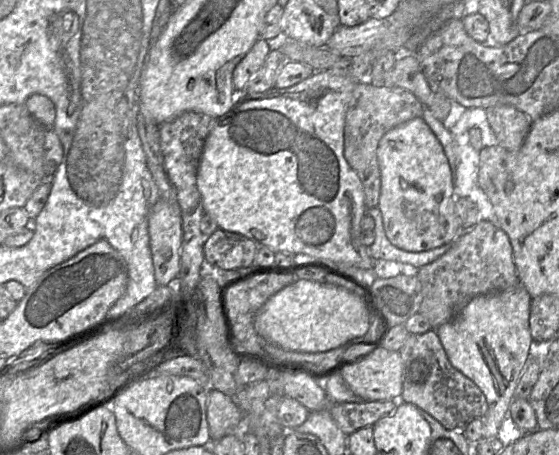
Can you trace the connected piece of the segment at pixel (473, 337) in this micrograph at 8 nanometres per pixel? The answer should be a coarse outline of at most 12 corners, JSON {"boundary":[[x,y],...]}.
{"boundary":[[531,295],[473,297],[436,329],[497,437],[528,363]]}

